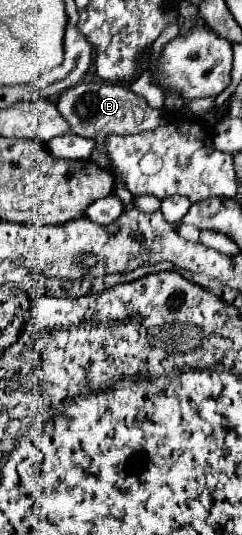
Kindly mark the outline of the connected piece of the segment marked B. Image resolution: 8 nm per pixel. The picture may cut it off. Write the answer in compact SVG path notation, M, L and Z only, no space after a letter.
M86 82L66 90L58 100L58 112L70 124L72 134L96 140L102 140L108 134L132 134L152 130L158 124L164 124L164 114L150 108L138 94L130 92L126 86L108 86L102 82Z

